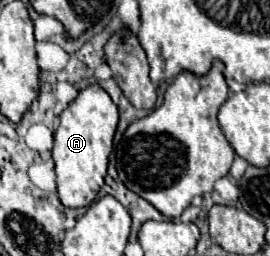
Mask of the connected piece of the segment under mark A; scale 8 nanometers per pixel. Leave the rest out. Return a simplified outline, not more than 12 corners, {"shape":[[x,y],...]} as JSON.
{"shape":[[90,84],[62,110],[52,158],[64,206],[104,184],[118,108]]}

